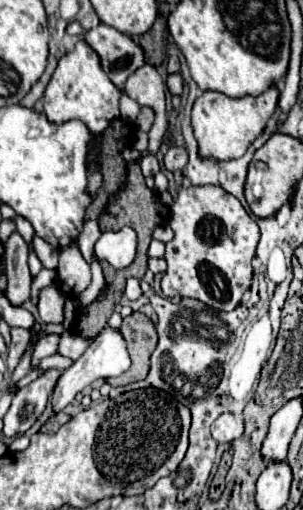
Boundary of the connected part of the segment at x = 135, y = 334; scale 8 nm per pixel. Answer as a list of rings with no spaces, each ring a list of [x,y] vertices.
[[[132,313],[132,315],[124,317],[120,333],[124,335],[124,339],[128,343],[132,367],[126,373],[122,373],[120,377],[106,379],[106,383],[110,383],[112,387],[128,385],[128,383],[144,379],[150,371],[150,353],[154,351],[156,341],[158,341],[156,327],[144,313]]]

